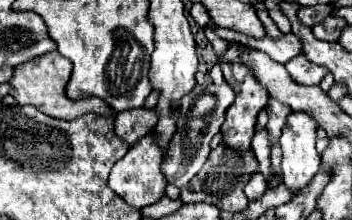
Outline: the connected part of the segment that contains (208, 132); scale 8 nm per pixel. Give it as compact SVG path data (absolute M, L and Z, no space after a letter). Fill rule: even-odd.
M214 84L196 86L192 92L188 92L188 96L184 96L184 100L180 100L180 104L176 104L176 108L180 108L180 116L176 120L176 136L172 136L172 148L168 148L168 152L162 160L162 174L166 176L168 184L174 184L176 188L186 186L198 174L202 164L206 162L206 158L210 154L210 140L220 130L220 126L224 122L226 106L230 106L232 96L234 96L234 94L230 94L230 90L222 90L222 88L226 88L226 84L220 88L216 88ZM204 92L214 96L214 106L212 106L212 110L200 114L196 110L196 102L202 98Z

